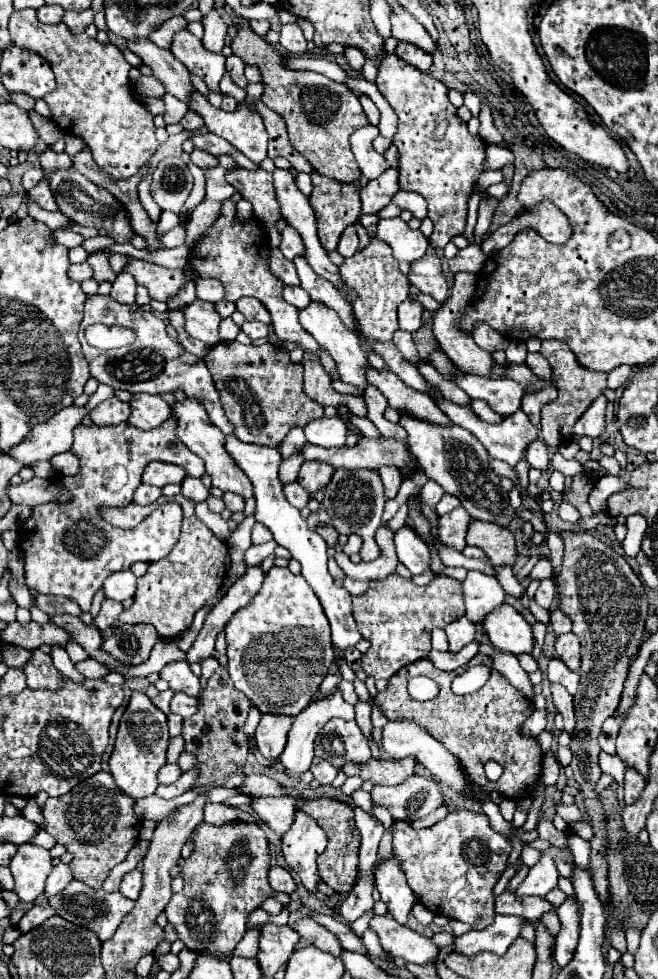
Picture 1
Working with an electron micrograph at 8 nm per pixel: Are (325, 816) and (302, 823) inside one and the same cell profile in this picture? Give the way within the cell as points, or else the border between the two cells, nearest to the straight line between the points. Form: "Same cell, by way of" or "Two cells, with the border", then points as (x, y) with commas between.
Two cells, with the border (298, 810), (311, 815), (328, 837), (327, 848), (319, 855), (316, 862), (321, 880)

